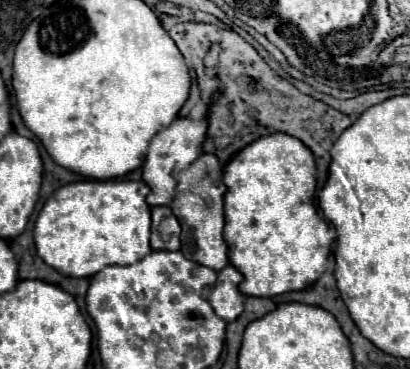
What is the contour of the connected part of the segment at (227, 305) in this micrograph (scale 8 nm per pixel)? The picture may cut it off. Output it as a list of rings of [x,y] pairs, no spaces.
[[[226,265],[222,271],[218,271],[218,281],[210,295],[210,305],[224,321],[236,321],[244,311],[244,295],[238,291],[242,279],[242,273],[232,265]]]

